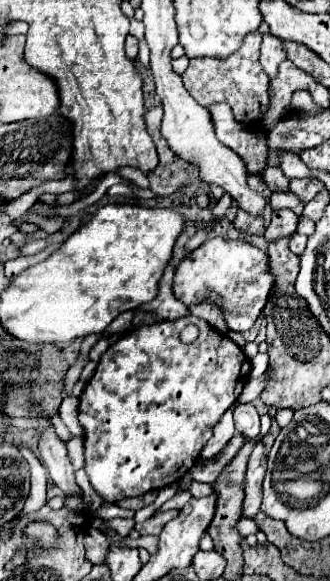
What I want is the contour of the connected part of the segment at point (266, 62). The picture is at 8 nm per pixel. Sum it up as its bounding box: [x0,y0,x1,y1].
[261,33,285,79]

